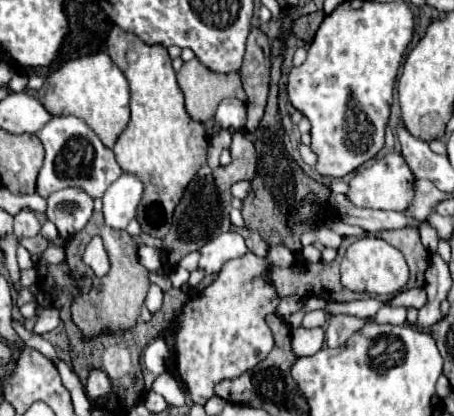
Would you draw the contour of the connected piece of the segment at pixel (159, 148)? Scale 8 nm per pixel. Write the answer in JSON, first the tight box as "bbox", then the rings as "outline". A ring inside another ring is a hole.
{"bbox":[107,26,209,238],"outline":[[[115,26],[107,38],[107,54],[131,86],[131,122],[115,142],[113,152],[123,172],[135,174],[145,186],[141,206],[135,214],[141,234],[165,238],[177,202],[197,170],[205,164],[209,136],[205,126],[191,120],[185,112],[183,94],[177,86],[171,58],[163,46],[147,46],[137,36]]]}

